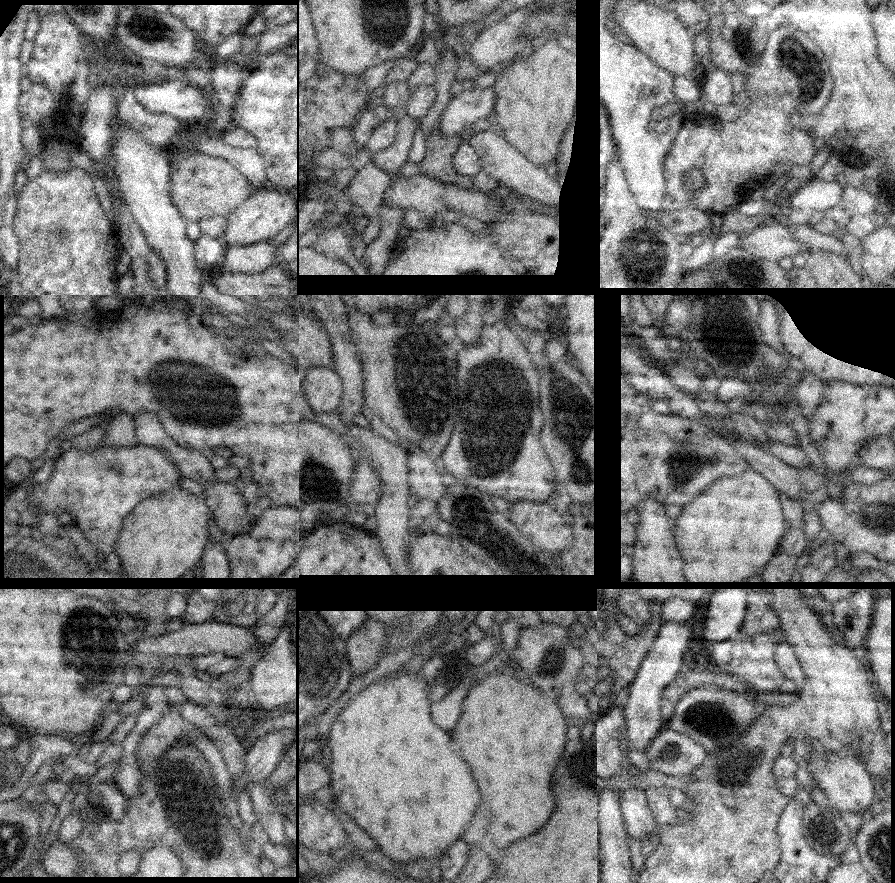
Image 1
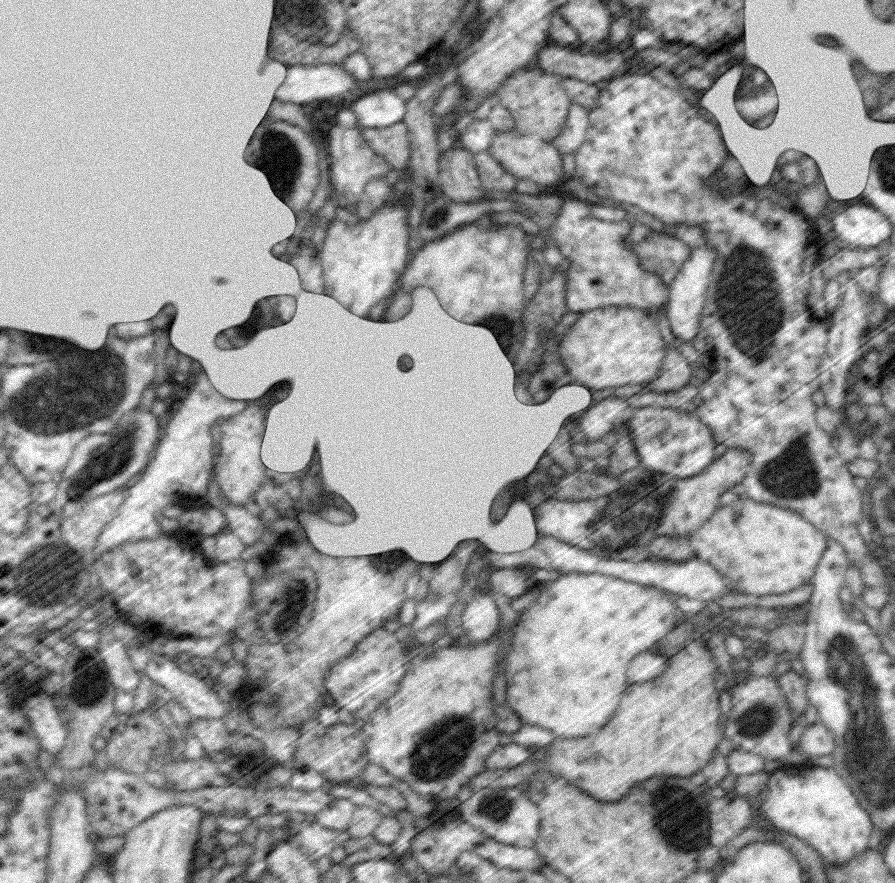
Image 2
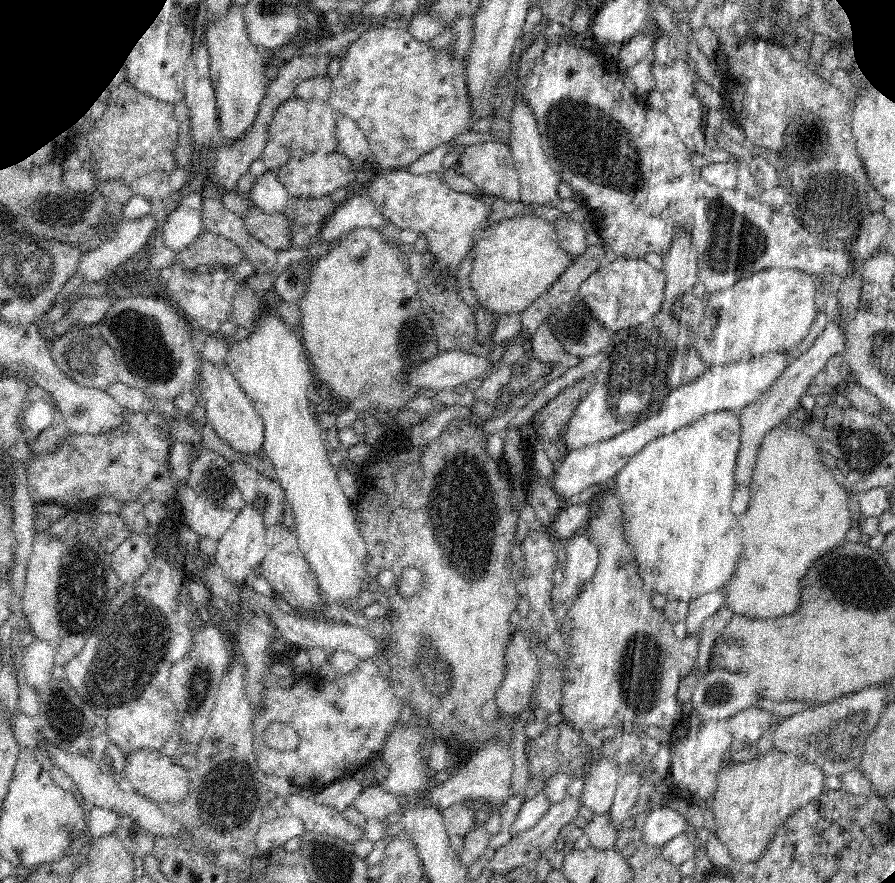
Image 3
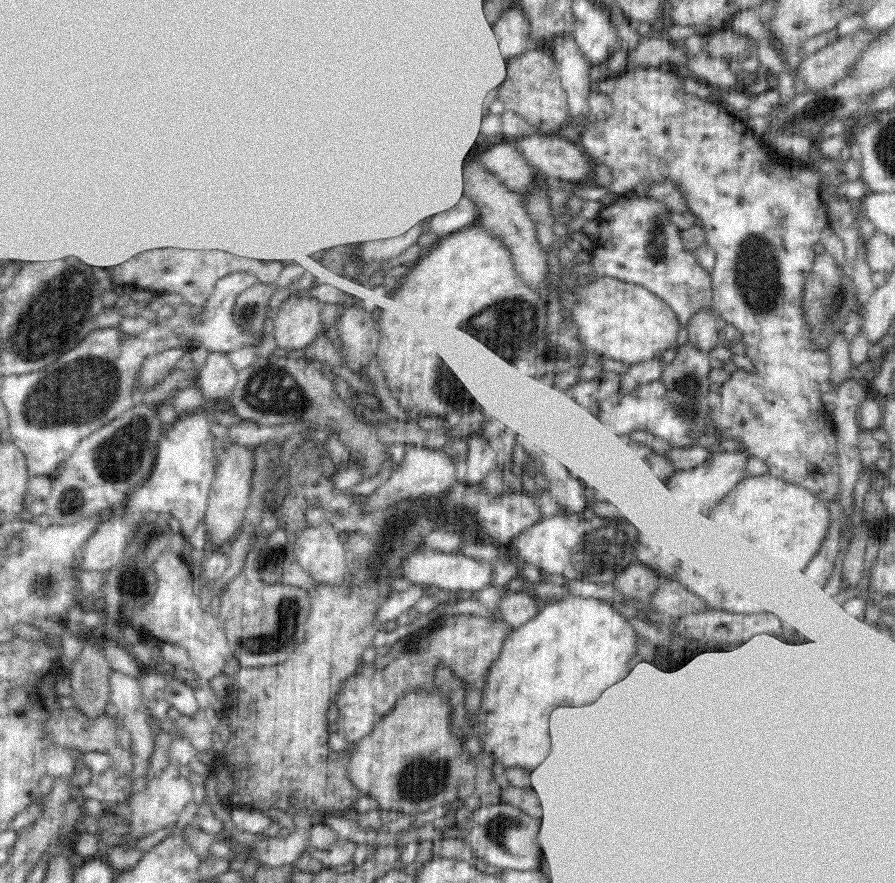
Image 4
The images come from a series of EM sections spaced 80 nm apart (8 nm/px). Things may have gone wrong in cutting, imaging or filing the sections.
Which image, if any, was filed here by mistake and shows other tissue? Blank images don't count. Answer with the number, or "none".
none

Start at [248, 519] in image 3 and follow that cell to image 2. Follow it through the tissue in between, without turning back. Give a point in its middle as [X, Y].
[179, 472]

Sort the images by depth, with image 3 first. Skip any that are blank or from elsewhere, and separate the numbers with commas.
3, 2, 1, 4

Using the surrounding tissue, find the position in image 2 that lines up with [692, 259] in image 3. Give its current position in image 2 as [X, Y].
[752, 460]

